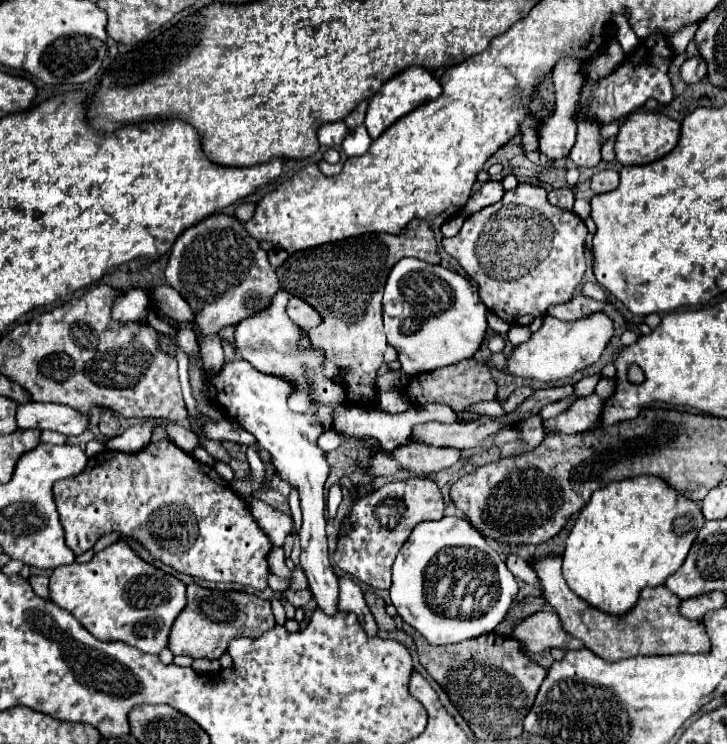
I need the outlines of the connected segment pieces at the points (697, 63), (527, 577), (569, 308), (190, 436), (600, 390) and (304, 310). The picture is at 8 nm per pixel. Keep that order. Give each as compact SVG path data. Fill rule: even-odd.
M700 56L688 58L688 60L680 66L680 78L682 78L686 84L700 82L704 76L706 76L706 62L704 62Z
M510 554L508 560L506 560L506 566L508 566L508 570L510 570L516 578L524 580L526 584L530 584L530 586L534 586L536 590L542 592L542 588L540 588L540 580L536 578L536 570L532 570L532 566L528 566L520 556Z
M580 294L580 296L574 296L572 302L568 302L564 306L550 306L548 314L558 320L578 320L578 318L590 316L594 312L600 312L602 308L604 308L604 302L596 302L596 300L590 300Z
M162 424L168 432L168 438L172 442L176 442L176 446L180 446L184 452L192 454L196 448L198 448L198 436L196 432L192 432L190 428L182 428L182 426L176 426L176 424Z
M600 378L598 380L598 384L596 384L596 394L602 398L602 400L606 400L606 398L610 398L612 394L614 394L614 386L616 386L616 382L614 380L608 380L608 378Z
M290 298L288 306L286 306L286 314L290 316L292 322L300 324L304 332L308 332L310 328L320 324L320 316L312 310L312 306L308 306L306 302L302 302L300 298Z

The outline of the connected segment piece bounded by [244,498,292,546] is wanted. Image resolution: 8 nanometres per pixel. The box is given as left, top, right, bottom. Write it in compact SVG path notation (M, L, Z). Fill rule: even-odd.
M244 498L258 522L258 526L266 532L266 536L272 540L274 546L282 546L286 536L292 530L292 518L274 510L266 502L260 502L258 498Z

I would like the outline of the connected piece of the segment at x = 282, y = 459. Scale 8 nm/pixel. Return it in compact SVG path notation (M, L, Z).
M234 360L224 362L222 370L214 376L208 376L210 386L214 388L212 402L218 402L222 394L228 396L228 418L238 420L238 424L258 438L258 444L268 450L274 458L276 474L288 484L300 490L300 506L302 506L302 526L298 532L302 556L300 566L308 576L310 590L320 606L320 610L328 614L336 614L336 598L338 598L338 576L332 572L328 544L326 544L326 520L324 520L324 482L328 478L330 466L326 462L326 452L316 446L316 438L324 432L316 420L316 406L306 414L296 414L288 408L288 394L292 390L290 382L282 378L272 378L260 374L250 362Z

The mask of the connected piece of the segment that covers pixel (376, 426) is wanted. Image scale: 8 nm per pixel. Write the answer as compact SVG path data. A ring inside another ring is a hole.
M348 402L334 408L334 430L344 432L344 434L348 434L352 438L372 436L372 438L380 440L384 450L394 450L396 446L402 446L404 442L408 442L410 430L412 430L414 424L424 424L424 422L430 422L430 420L436 420L436 422L442 422L442 424L454 424L454 422L458 422L458 412L452 410L448 404L440 404L440 402L426 404L426 406L416 404L416 406L408 408L402 414L386 414L386 412L380 412L380 410L356 408L356 406L350 406Z

